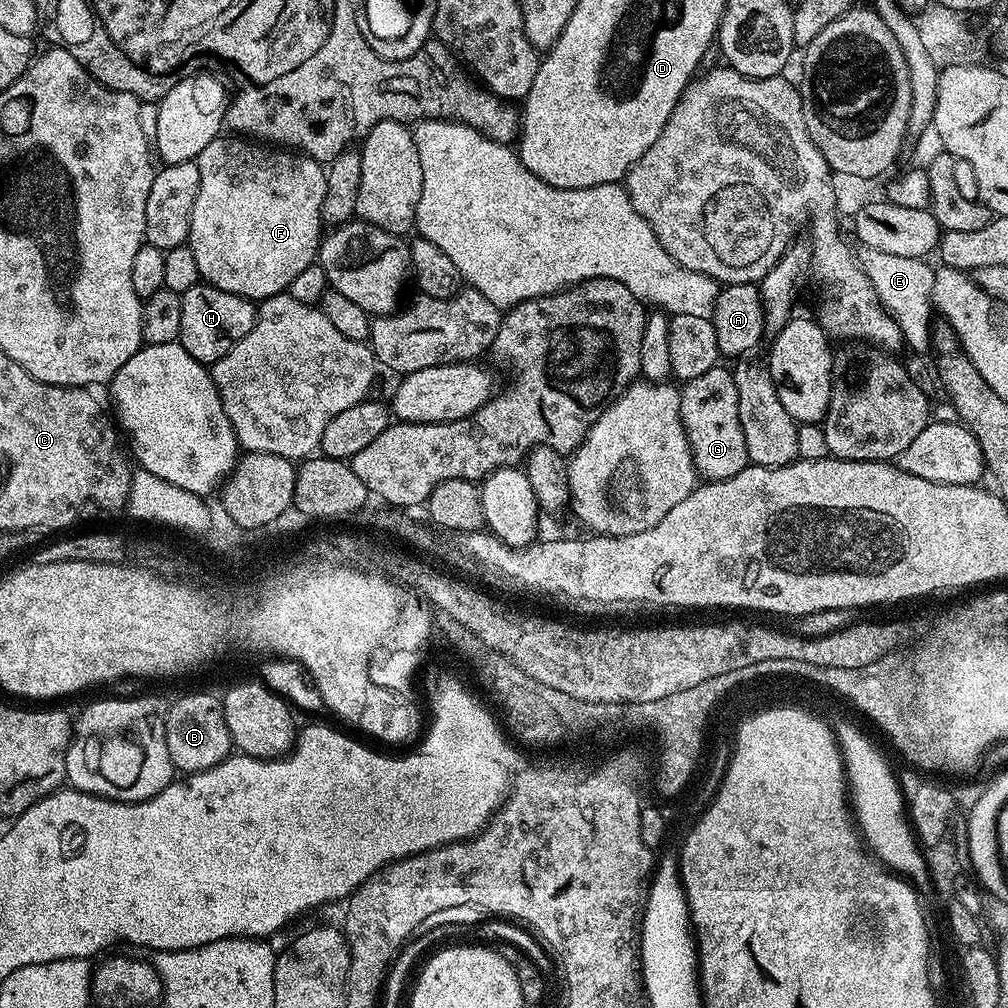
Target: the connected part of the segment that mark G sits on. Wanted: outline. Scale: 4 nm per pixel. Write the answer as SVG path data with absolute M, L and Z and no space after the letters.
M714 367L680 388L680 421L701 477L733 476L749 467L746 438L742 438L742 422L738 418L738 390L729 369Z

